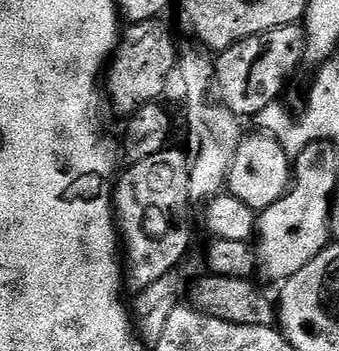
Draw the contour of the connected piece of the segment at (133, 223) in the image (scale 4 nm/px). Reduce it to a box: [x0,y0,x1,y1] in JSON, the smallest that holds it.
[114,148,192,295]

